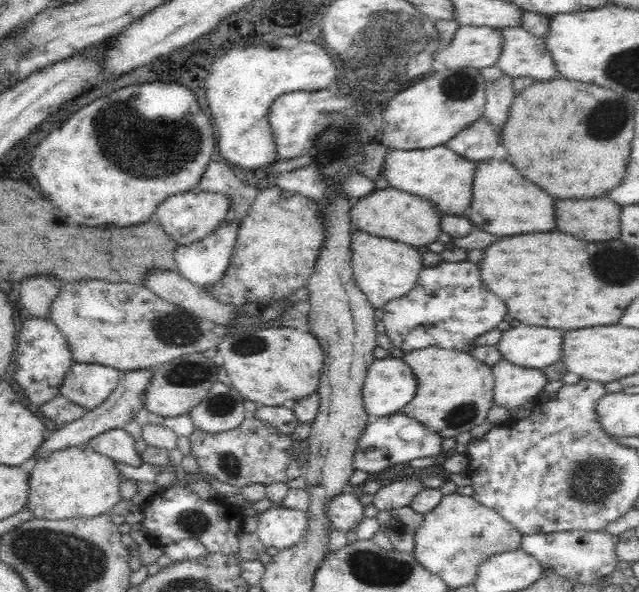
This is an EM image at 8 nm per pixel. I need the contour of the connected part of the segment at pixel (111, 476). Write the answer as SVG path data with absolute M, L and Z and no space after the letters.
M87 443L43 455L29 474L27 510L33 512L35 518L49 520L110 514L121 500L119 486L123 481L114 465L113 459L93 451Z

